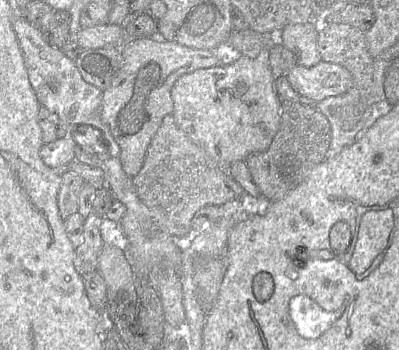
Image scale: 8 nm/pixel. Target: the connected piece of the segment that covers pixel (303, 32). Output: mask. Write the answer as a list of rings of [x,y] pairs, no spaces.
[[[315,23],[289,24],[279,31],[282,31],[282,44],[294,54],[296,65],[309,68],[322,61]]]

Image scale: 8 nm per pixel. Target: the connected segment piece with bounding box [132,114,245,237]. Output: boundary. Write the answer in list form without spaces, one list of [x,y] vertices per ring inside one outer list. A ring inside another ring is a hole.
[[[172,114],[166,115],[147,149],[143,166],[139,173],[132,178],[140,201],[150,210],[151,216],[160,228],[174,237],[186,236],[191,229],[191,222],[195,213],[203,207],[219,206],[228,201],[236,200],[245,191],[233,179],[230,170],[223,170],[206,153],[194,143],[175,123]]]

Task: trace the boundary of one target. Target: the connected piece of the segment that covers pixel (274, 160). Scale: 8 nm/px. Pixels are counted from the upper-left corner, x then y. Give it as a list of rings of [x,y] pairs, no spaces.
[[[281,102],[280,127],[272,143],[267,150],[250,154],[245,161],[262,195],[270,202],[276,202],[302,183],[327,158],[330,141],[330,123],[315,105]]]

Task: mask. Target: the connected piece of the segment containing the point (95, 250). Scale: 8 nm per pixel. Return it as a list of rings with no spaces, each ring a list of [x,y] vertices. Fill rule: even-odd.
[[[91,212],[83,225],[82,243],[75,249],[74,267],[79,275],[97,269],[98,257],[104,245],[100,235],[102,218]]]

